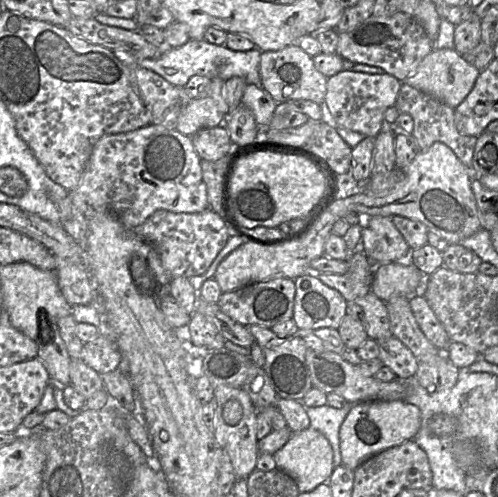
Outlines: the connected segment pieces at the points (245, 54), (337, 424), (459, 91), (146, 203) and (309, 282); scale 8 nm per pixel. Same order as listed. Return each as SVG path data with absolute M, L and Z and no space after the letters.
M190 39L186 44L178 48L164 47L161 55L152 59L135 58L131 54L119 49L112 50L112 52L125 66L140 66L152 70L170 84L180 86L178 92L182 108L186 107L191 102L191 98L186 93L184 86L187 84L188 80L195 75L206 76L210 79L219 77L224 81L238 76L243 78L247 85L253 84L260 89L264 89L259 73L260 56L262 52L258 48L248 51L233 51L228 49L225 45L214 45L204 39Z
M347 403L342 408L334 408L327 404L320 407L305 407L310 421L309 427L321 432L332 447L334 468L342 465L339 430L352 405Z
M454 48L433 49L416 70L401 81L455 109L470 93L481 71L469 64Z
M149 124L148 126L134 131L104 136L94 143L92 153L81 177L80 183L73 190L68 190L69 197L71 199L72 205L79 210L86 217L86 219L92 217L96 213L110 213L127 229L134 229L138 225L141 225L152 213L159 209L175 213L202 212L209 208L209 202L207 196L207 187L203 180L200 160L200 157L193 147L190 136L185 136L177 130L168 130L161 125Z
M318 273L303 274L294 279L295 298L292 319L300 330L316 330L326 327L338 329L342 318L346 315L346 299L339 291L325 285L318 278Z

